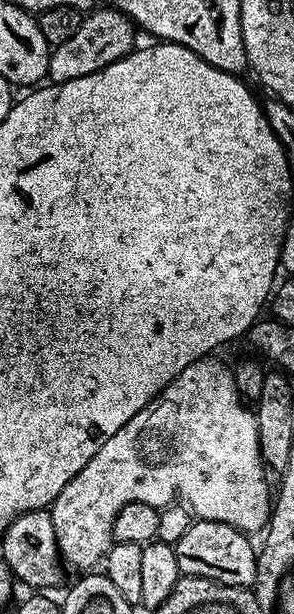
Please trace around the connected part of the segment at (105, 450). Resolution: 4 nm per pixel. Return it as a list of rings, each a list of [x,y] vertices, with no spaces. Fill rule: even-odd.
[[[218,358],[197,360],[186,367],[155,400],[148,402],[148,406],[144,406],[144,410],[140,410],[140,414],[136,414],[136,418],[132,418],[123,428],[116,430],[116,434],[112,434],[112,438],[108,438],[108,442],[104,442],[104,446],[100,446],[100,450],[96,450],[96,454],[92,454],[92,462],[88,462],[88,466],[84,466],[84,470],[80,470],[80,474],[76,474],[76,478],[72,478],[72,482],[68,482],[68,486],[64,486],[64,490],[60,490],[60,494],[54,499],[48,511],[52,518],[52,526],[56,528],[58,554],[69,567],[71,564],[74,568],[90,570],[93,569],[90,568],[93,564],[101,565],[103,563],[106,551],[114,543],[112,522],[116,522],[116,514],[120,514],[120,510],[124,510],[124,506],[128,506],[128,502],[144,502],[148,506],[159,510],[168,507],[170,504],[185,504],[197,519],[224,522],[228,526],[247,534],[261,533],[269,524],[272,507],[272,484],[271,481],[270,484],[266,481],[268,469],[262,463],[258,423],[253,411],[248,407],[247,401],[243,400],[236,390],[233,371],[229,367],[225,368],[220,361],[214,359]]]

